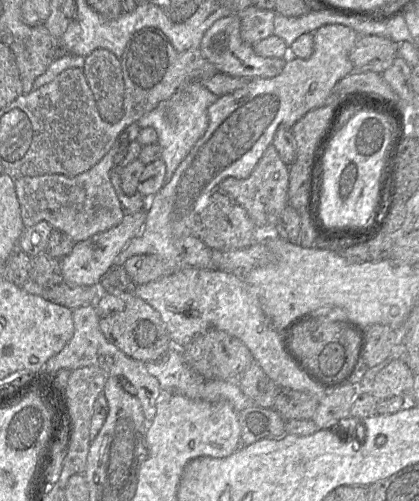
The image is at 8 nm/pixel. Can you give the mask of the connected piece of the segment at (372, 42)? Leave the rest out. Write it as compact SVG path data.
M359 35L350 53L355 71L382 74L398 56L398 43L383 36Z

